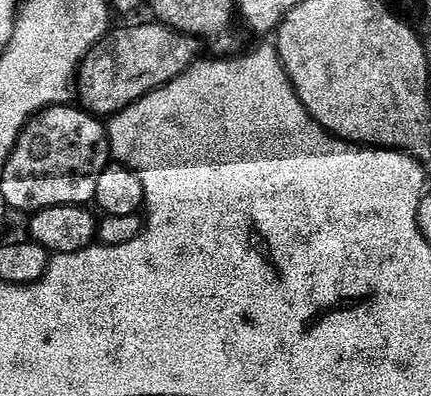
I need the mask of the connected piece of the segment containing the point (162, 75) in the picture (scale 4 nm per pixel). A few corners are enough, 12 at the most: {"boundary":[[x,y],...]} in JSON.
{"boundary":[[160,21],[110,30],[81,63],[80,106],[112,117],[198,62]]}

